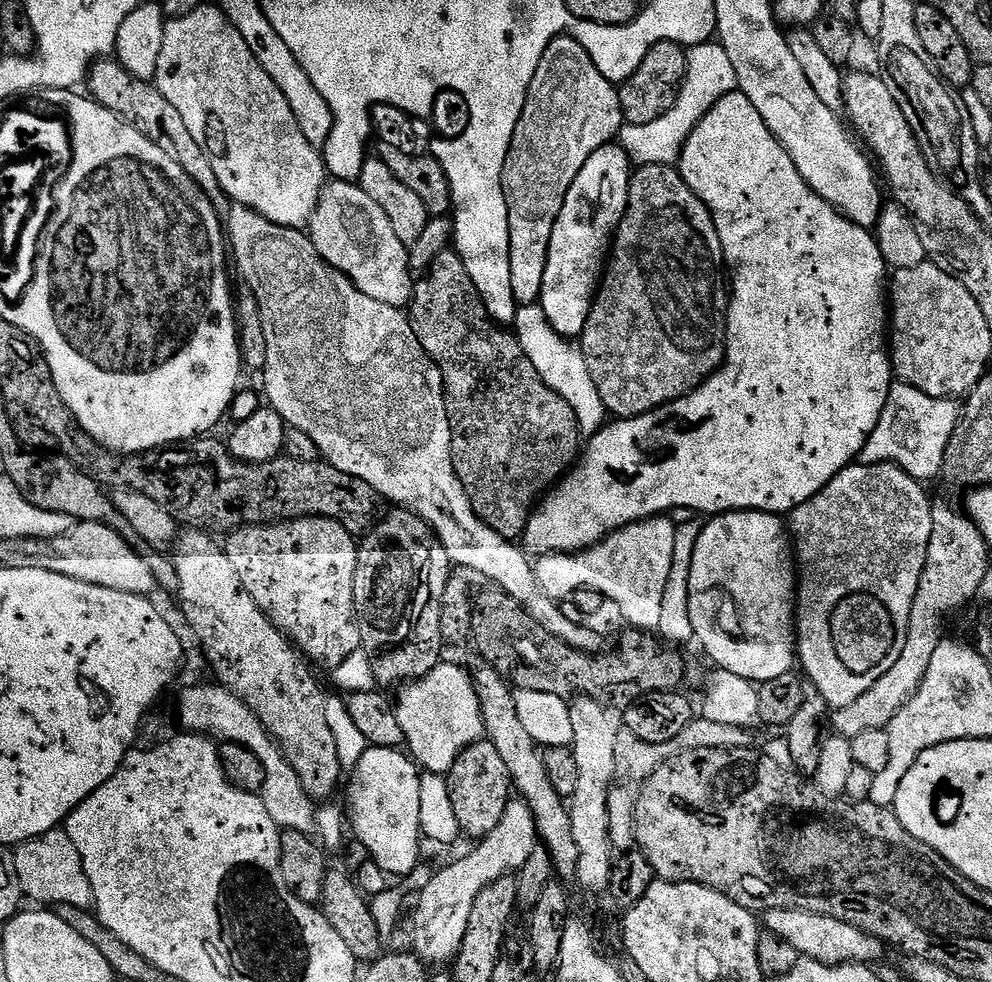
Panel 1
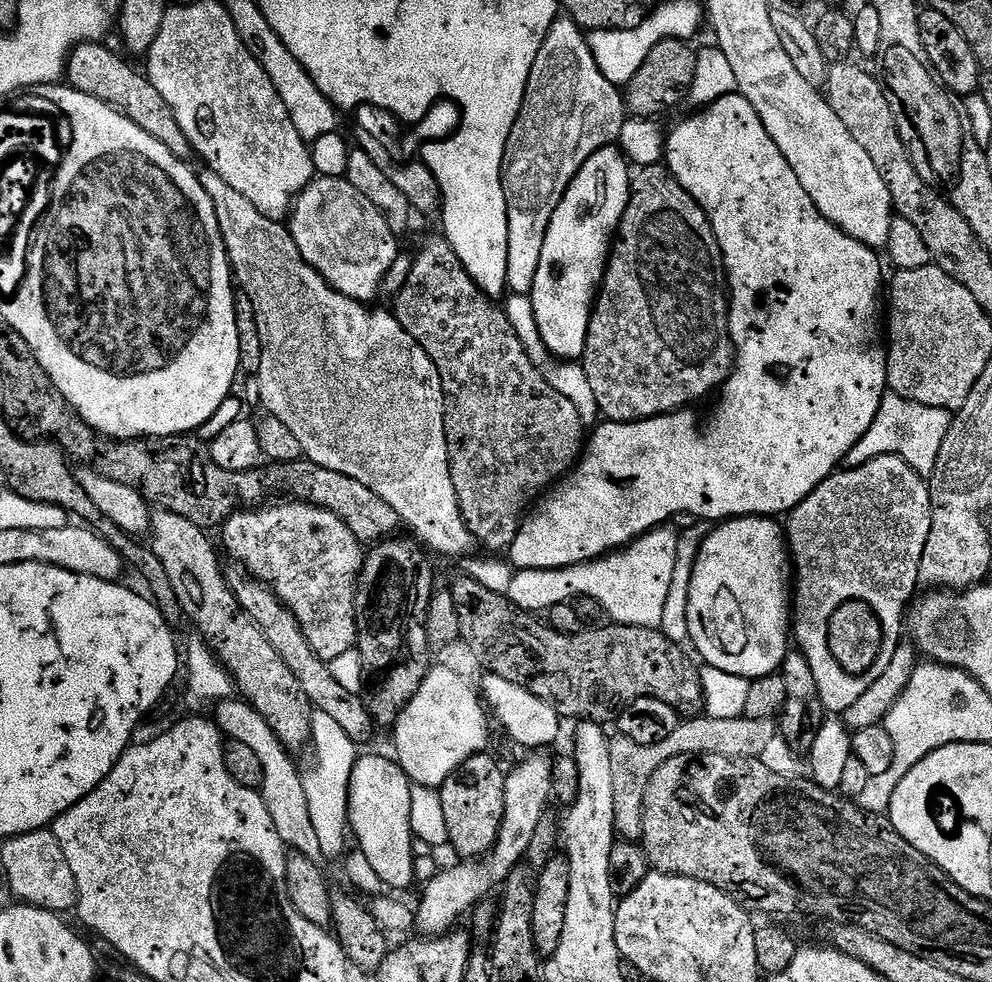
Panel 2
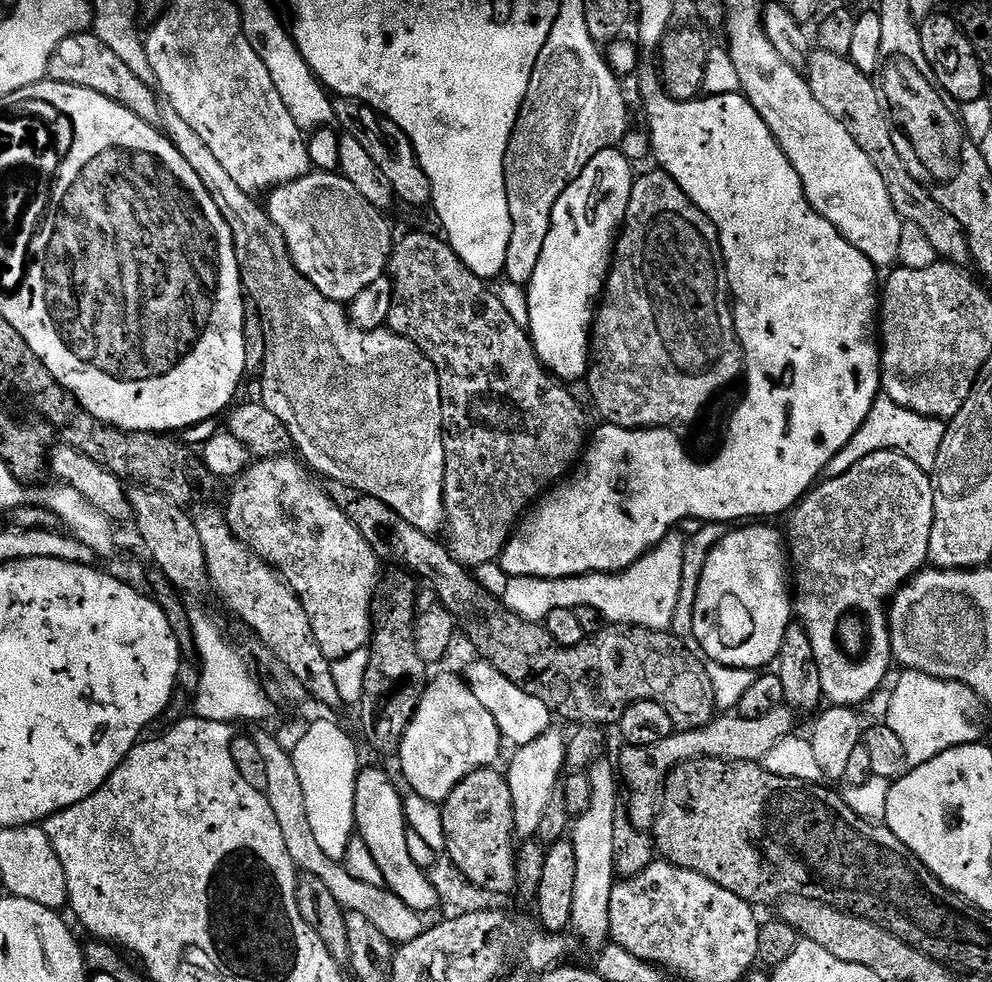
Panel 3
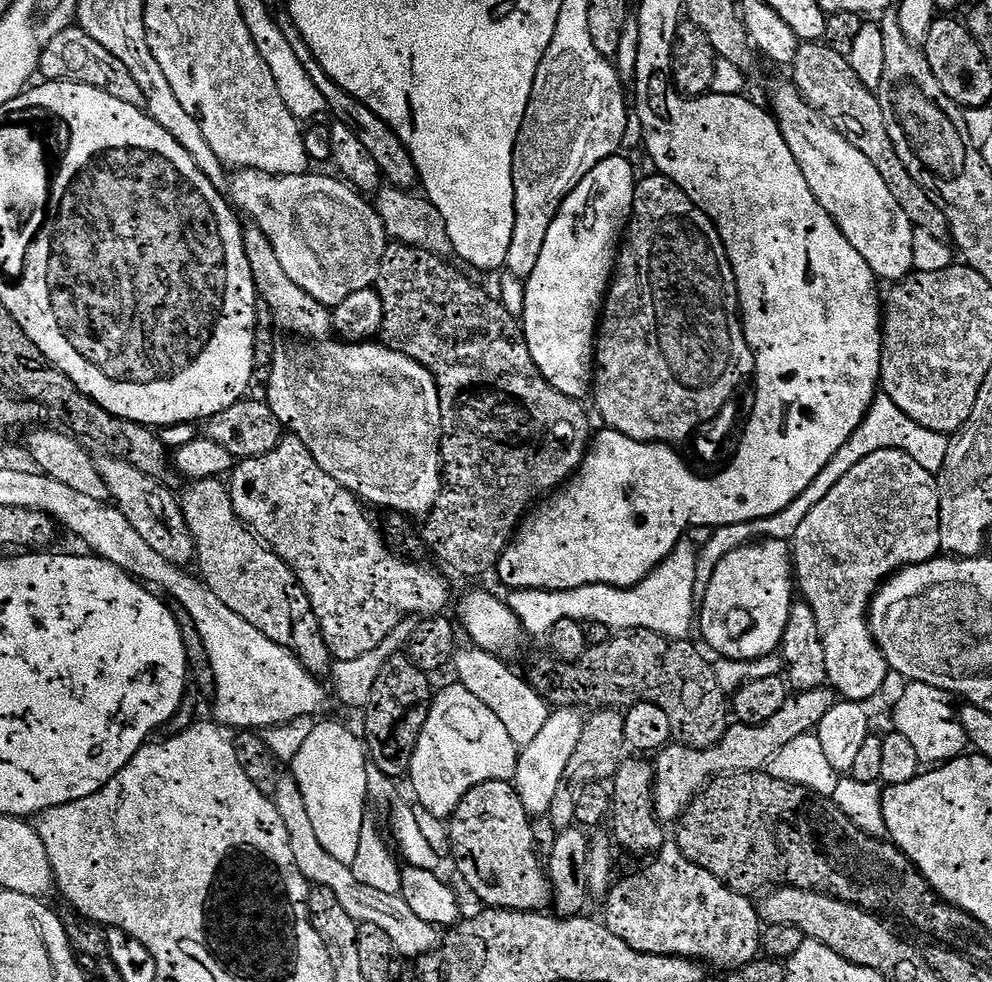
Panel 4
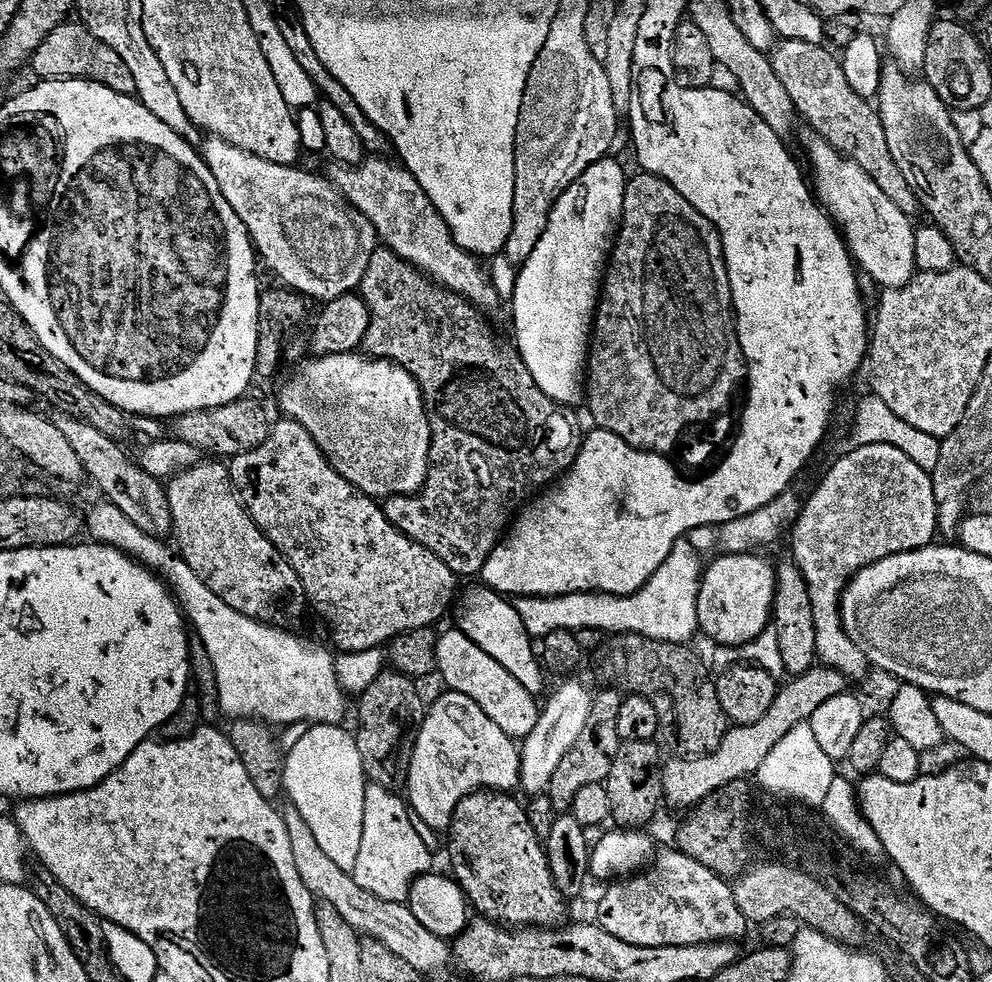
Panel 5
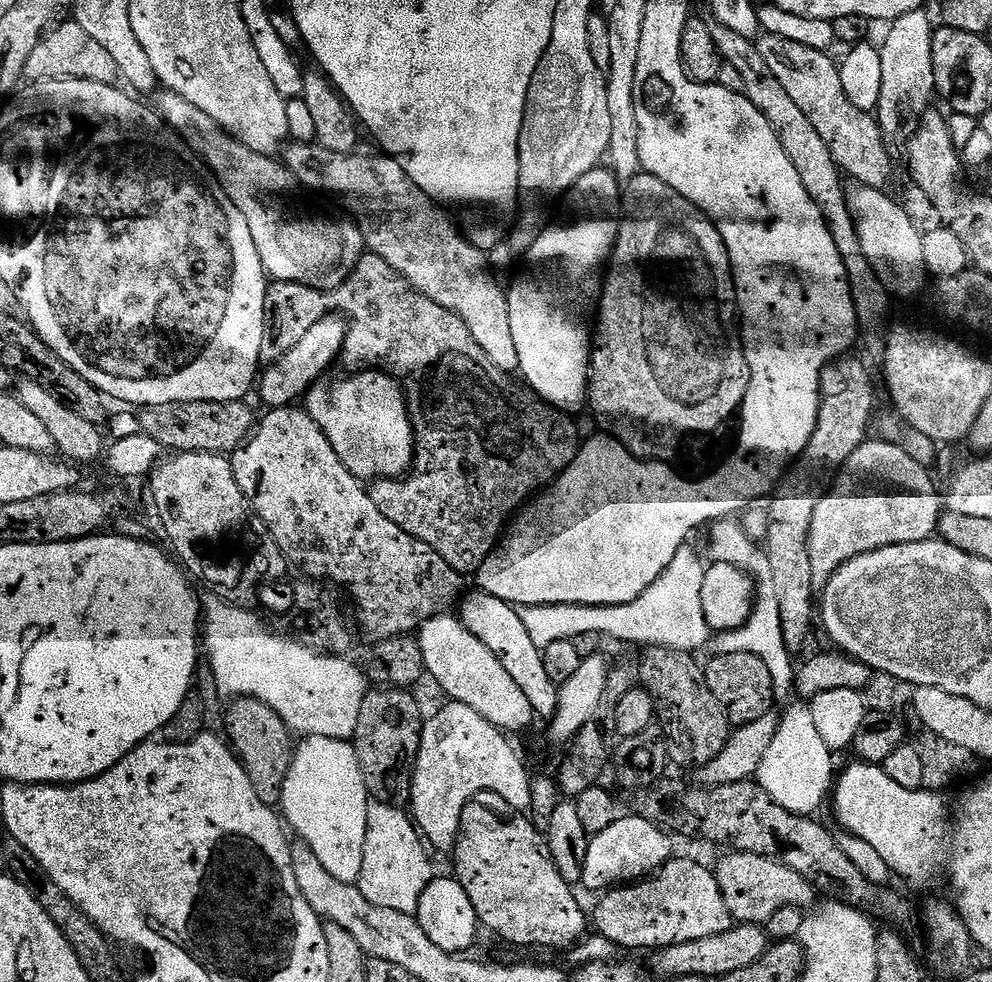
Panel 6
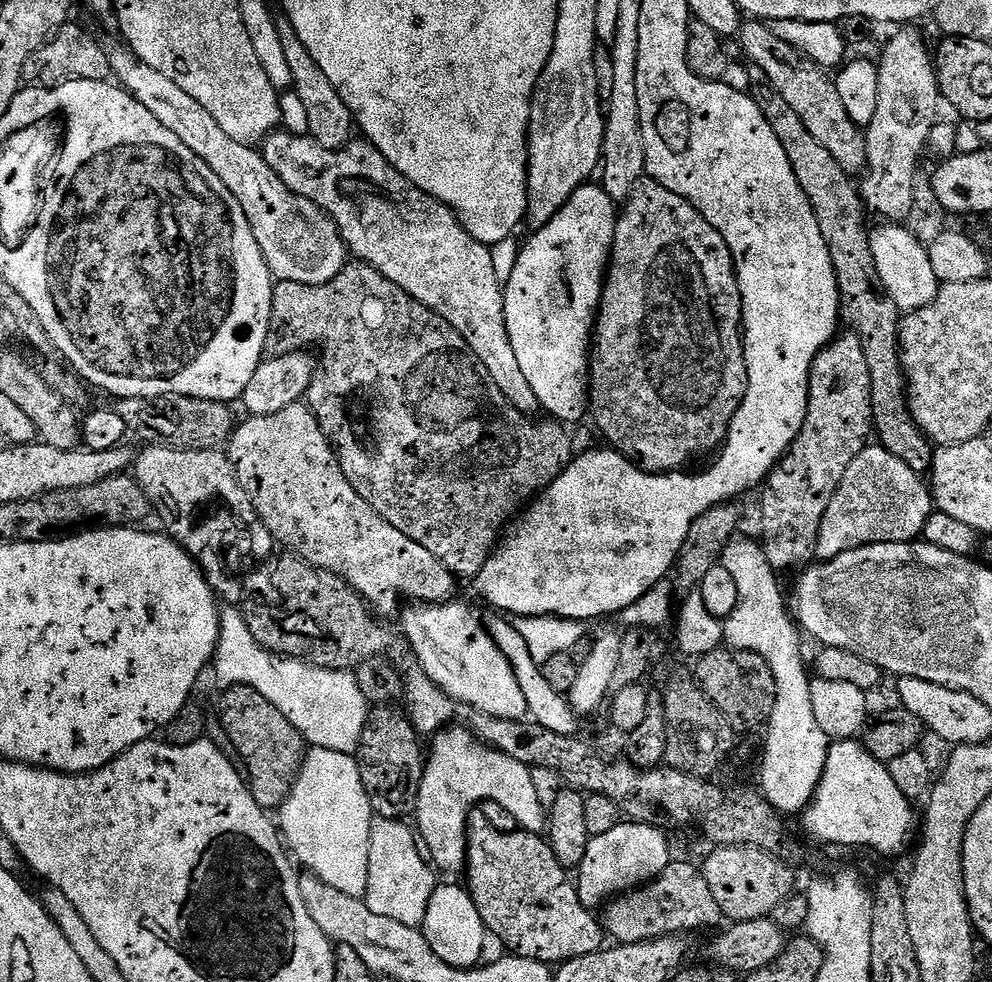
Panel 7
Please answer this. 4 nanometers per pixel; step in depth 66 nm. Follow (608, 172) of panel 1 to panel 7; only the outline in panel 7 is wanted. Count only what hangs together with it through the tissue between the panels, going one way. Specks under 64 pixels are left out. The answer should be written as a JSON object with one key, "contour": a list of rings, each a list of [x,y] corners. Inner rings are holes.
{"contour":[[[592,183],[581,184],[579,190],[567,200],[562,206],[562,210],[558,210],[558,214],[554,214],[554,218],[550,218],[550,222],[546,226],[535,229],[531,233],[532,237],[528,241],[526,239],[523,241],[514,266],[514,274],[510,274],[507,284],[503,285],[506,330],[510,334],[510,346],[514,346],[518,366],[522,366],[522,374],[526,374],[526,382],[530,382],[530,387],[534,389],[541,409],[549,417],[555,418],[568,426],[578,423],[583,416],[587,417],[590,412],[590,341],[594,336],[596,313],[600,307],[600,296],[604,292],[604,277],[612,255],[612,243],[616,237],[616,221],[618,219],[617,201],[610,199],[599,183]]]}

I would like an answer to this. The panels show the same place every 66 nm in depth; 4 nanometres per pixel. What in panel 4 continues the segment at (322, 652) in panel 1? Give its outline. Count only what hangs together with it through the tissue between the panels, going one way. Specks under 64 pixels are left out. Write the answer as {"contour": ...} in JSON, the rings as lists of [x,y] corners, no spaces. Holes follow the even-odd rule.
{"contour":[[[285,435],[270,454],[240,460],[230,473],[230,491],[240,521],[247,524],[269,550],[278,554],[286,566],[290,566],[302,590],[306,590],[333,661],[358,658],[367,651],[379,649],[380,643],[403,622],[404,600],[396,593],[396,588],[408,588],[408,608],[417,612],[417,617],[438,616],[445,611],[448,604],[445,573],[397,555],[386,543],[381,529],[377,525],[376,529],[371,518],[364,513],[365,505],[314,462],[310,450],[306,450],[297,436]]]}

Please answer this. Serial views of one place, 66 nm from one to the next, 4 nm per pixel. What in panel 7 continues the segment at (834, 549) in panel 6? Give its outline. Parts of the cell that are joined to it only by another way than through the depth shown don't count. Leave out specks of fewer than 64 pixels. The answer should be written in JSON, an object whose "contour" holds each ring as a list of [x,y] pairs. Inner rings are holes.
{"contour":[[[866,447],[858,458],[854,458],[854,462],[850,462],[850,470],[846,470],[830,506],[826,506],[826,518],[822,518],[822,530],[818,530],[816,556],[827,562],[838,554],[867,544],[907,544],[915,541],[923,533],[926,518],[930,518],[933,511],[933,495],[921,473],[910,470],[902,458],[896,458],[885,448]]]}

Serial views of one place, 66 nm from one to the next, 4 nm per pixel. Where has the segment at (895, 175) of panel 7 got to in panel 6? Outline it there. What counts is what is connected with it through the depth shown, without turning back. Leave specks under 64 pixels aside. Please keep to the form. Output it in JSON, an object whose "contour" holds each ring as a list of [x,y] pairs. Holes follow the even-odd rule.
{"contour":[[[921,10],[902,14],[902,18],[891,21],[888,37],[879,45],[882,58],[882,98],[878,109],[880,129],[885,137],[892,135],[904,124],[907,116],[919,118],[924,115],[928,104],[934,100],[936,83],[932,73],[932,33],[934,23],[927,11]]]}

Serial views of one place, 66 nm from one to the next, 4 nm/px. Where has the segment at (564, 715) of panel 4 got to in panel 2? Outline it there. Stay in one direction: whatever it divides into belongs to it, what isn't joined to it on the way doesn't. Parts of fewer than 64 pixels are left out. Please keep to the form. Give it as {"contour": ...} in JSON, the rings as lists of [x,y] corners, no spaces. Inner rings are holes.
{"contour":[[[532,754],[525,764],[517,766],[513,772],[509,771],[504,777],[504,789],[506,798],[504,799],[504,821],[500,827],[500,834],[496,839],[495,846],[486,858],[472,858],[467,862],[456,862],[453,868],[448,868],[445,872],[440,872],[424,888],[424,897],[420,900],[420,909],[417,907],[414,912],[414,924],[418,929],[421,928],[425,937],[443,936],[457,927],[456,919],[473,911],[485,899],[487,892],[492,892],[501,887],[508,875],[516,866],[522,863],[530,850],[530,842],[534,838],[534,829],[538,822],[549,811],[548,800],[553,799],[552,794],[552,765],[551,759],[544,757],[544,754]]]}

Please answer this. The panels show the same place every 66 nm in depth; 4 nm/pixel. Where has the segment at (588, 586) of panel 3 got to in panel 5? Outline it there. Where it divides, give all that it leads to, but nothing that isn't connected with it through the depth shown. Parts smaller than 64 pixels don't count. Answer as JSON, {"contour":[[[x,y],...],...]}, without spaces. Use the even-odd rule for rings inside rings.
{"contour":[[[715,525],[695,527],[687,537],[675,543],[666,562],[648,579],[646,586],[630,596],[604,593],[580,593],[556,597],[519,597],[516,609],[527,632],[534,638],[543,638],[550,632],[566,629],[602,630],[611,635],[637,635],[666,641],[671,644],[688,644],[699,633],[697,598],[703,577],[704,561],[698,552],[710,552],[719,545],[719,531]]]}

